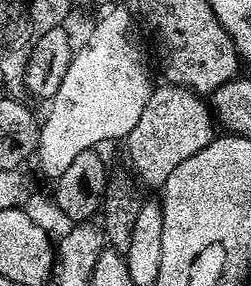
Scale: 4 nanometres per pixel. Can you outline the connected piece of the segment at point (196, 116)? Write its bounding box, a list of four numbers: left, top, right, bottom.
[124,83,216,187]

